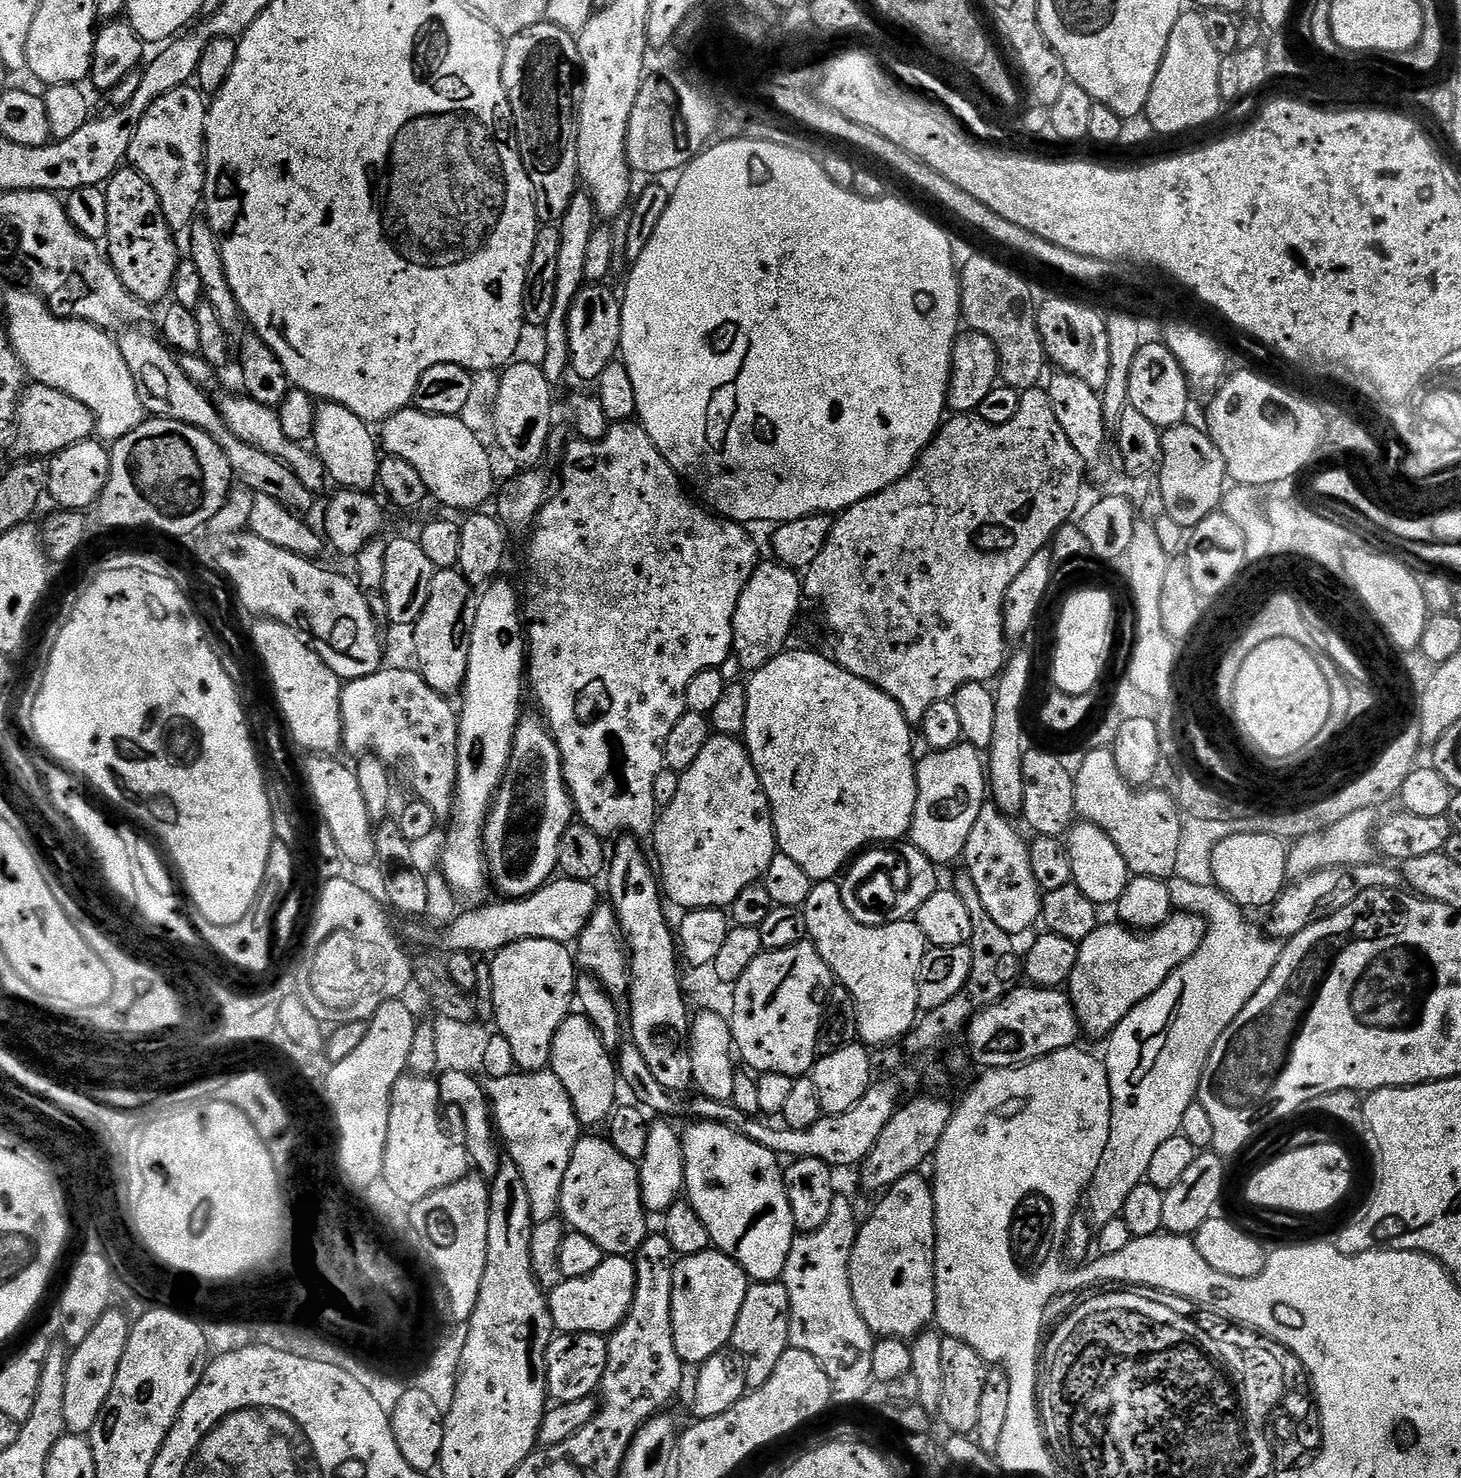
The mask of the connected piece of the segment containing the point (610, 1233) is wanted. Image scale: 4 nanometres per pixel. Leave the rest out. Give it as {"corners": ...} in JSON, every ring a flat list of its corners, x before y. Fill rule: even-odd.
{"corners":[[596,1136,577,1139,568,1159,564,1177,560,1182,558,1195,558,1216,571,1231,582,1234,594,1242,600,1251,610,1256,631,1257,649,1235,650,1229,644,1225,645,1211,640,1200,637,1186,637,1169,633,1161,619,1156,612,1145]]}

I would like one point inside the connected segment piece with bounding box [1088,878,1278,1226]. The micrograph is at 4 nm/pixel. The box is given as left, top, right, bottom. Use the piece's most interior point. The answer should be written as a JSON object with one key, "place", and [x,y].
{"place":[1155,1055]}

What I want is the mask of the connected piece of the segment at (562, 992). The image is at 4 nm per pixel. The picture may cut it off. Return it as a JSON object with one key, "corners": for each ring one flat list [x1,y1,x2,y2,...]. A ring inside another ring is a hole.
{"corners":[[518,938,510,946,506,946,502,951,495,953,491,957,492,965,488,968,488,1000,492,1003,492,1020,496,1023,495,1031,508,1043,508,1052,512,1056,512,1063,517,1069,526,1072,535,1072,543,1069,546,1064,546,1051,551,1043,552,1036,565,1016,570,1012,570,997,573,995,574,973,572,974,572,966,568,962,569,949,563,944,554,942,553,940,537,940,535,938]]}

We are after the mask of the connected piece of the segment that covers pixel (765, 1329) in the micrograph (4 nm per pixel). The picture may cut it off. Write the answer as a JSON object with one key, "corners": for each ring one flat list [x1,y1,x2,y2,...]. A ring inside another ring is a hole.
{"corners":[[756,1282,745,1291,744,1301,732,1326,730,1348,733,1348,731,1351,741,1361,748,1360,748,1369,745,1367,742,1375,749,1389,762,1386,762,1382,766,1382,773,1366,778,1362,782,1351,782,1321,785,1316,785,1292,779,1283]]}

